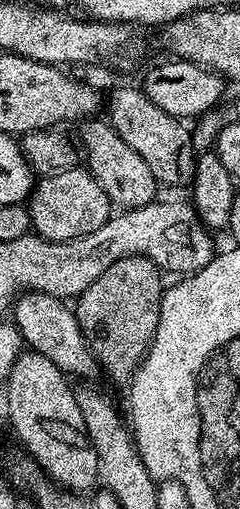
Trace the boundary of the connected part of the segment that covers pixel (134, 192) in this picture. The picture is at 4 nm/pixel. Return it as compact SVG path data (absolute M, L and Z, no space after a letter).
M87 120L78 127L79 138L83 141L81 154L82 157L83 154L87 157L86 169L99 181L101 188L105 188L116 207L136 210L156 201L157 183L153 172L149 172L149 164L145 164L145 160L141 160L141 156L137 156L137 152L133 152L133 148L129 148L129 144L121 140L121 136L117 136L117 132L110 124L99 121Z

